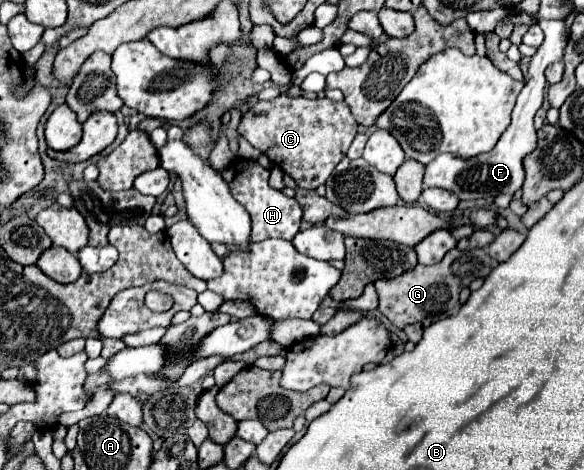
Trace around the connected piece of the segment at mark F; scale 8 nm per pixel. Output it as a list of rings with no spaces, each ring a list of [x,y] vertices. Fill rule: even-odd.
[[[539,20],[539,26],[545,34],[543,44],[537,48],[537,52],[531,56],[529,68],[527,68],[527,82],[517,98],[511,126],[503,132],[499,142],[491,152],[473,156],[473,158],[459,158],[453,154],[439,154],[433,162],[425,166],[425,186],[437,186],[443,190],[451,190],[461,200],[477,200],[477,198],[489,198],[499,194],[515,194],[523,184],[523,156],[529,154],[537,146],[537,132],[533,128],[533,116],[543,104],[543,88],[545,88],[545,68],[553,62],[563,60],[563,50],[567,48],[567,26],[563,20]]]

